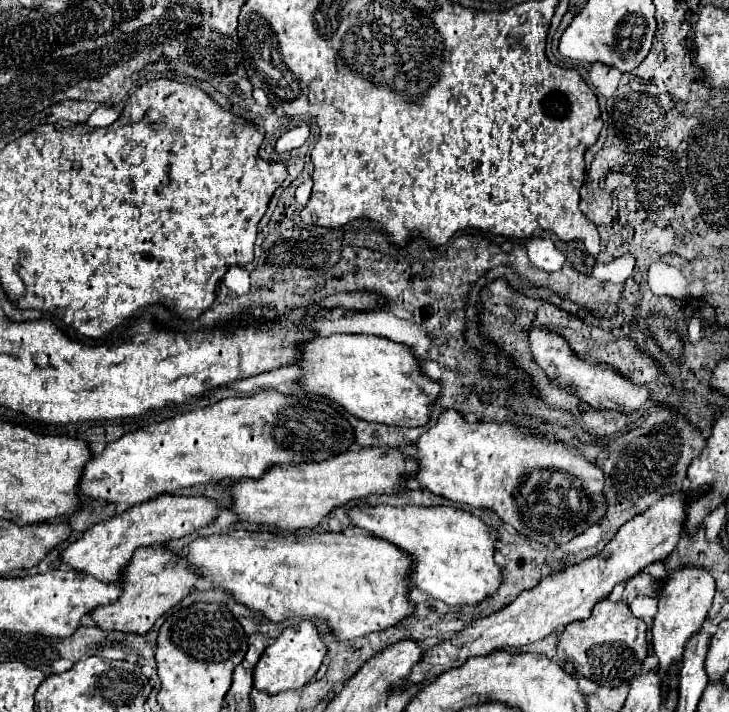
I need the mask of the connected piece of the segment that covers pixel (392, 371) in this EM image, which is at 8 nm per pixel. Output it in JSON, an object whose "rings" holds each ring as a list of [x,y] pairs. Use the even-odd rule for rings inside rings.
{"rings":[[[332,334],[326,338],[316,338],[300,350],[296,364],[304,370],[300,386],[306,394],[328,396],[340,402],[340,406],[344,406],[350,414],[386,426],[424,426],[430,420],[430,406],[436,402],[442,390],[440,380],[432,380],[420,370],[420,360],[412,354],[408,346],[380,336]]]}

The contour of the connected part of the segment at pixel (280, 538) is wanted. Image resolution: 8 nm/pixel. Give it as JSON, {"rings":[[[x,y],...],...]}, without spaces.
{"rings":[[[232,530],[196,538],[192,542],[188,562],[208,584],[228,590],[236,602],[262,612],[268,620],[282,622],[292,618],[320,618],[328,624],[328,630],[336,636],[336,640],[360,638],[370,632],[396,626],[400,620],[414,614],[414,606],[408,602],[408,592],[412,588],[408,572],[412,570],[414,560],[408,558],[408,554],[392,542],[370,534],[346,536],[322,532],[310,536],[294,536]]]}

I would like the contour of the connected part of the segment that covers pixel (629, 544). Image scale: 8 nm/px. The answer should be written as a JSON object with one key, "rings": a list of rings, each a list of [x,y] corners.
{"rings":[[[686,492],[662,496],[648,510],[628,520],[618,530],[618,534],[606,544],[602,554],[588,558],[582,564],[570,566],[558,574],[546,576],[536,588],[522,592],[510,606],[502,608],[500,612],[490,614],[486,618],[478,618],[470,622],[464,630],[460,630],[456,636],[426,648],[422,660],[410,672],[410,684],[420,684],[430,678],[438,678],[442,672],[462,666],[472,656],[488,656],[494,650],[520,648],[524,644],[538,642],[560,626],[568,626],[570,622],[588,618],[594,604],[604,600],[616,584],[630,580],[648,564],[668,558],[684,530],[688,498],[690,494]]]}

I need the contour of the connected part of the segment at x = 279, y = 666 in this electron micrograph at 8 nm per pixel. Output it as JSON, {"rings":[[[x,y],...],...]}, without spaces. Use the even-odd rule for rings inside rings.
{"rings":[[[300,622],[298,626],[286,628],[274,640],[274,644],[268,646],[268,650],[260,656],[260,662],[254,666],[254,688],[272,696],[286,690],[298,690],[314,678],[324,656],[326,644],[322,642],[322,636],[312,622]]]}

